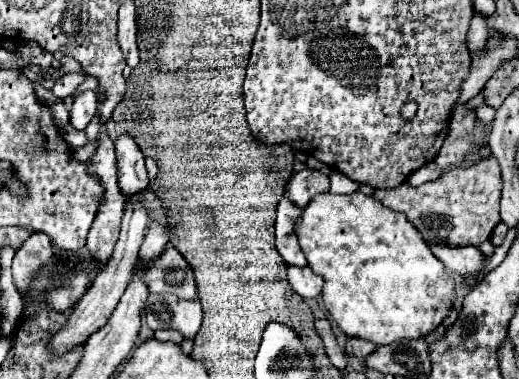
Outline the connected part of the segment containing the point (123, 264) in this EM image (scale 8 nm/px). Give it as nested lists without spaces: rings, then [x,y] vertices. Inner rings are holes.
[[[135,202],[135,204],[127,206],[125,208],[125,214],[123,214],[123,222],[121,222],[121,236],[119,236],[119,240],[115,244],[115,250],[113,250],[113,256],[111,256],[109,266],[95,278],[95,284],[91,286],[91,290],[77,302],[77,306],[73,308],[67,324],[51,336],[49,346],[51,346],[51,352],[55,356],[63,356],[71,348],[81,346],[83,342],[87,342],[87,338],[91,334],[95,334],[97,330],[101,330],[107,324],[107,318],[115,310],[121,294],[125,292],[125,288],[127,288],[127,284],[131,280],[131,268],[135,264],[139,246],[143,242],[145,228],[147,228],[147,210],[143,208],[143,204],[141,202]]]

